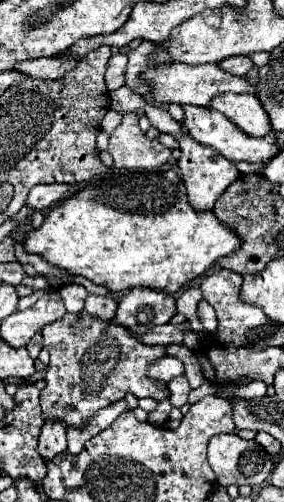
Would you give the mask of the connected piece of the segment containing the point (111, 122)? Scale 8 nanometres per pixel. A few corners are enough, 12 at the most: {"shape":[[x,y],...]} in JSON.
{"shape":[[110,108],[102,118],[102,132],[112,134],[122,114]]}

